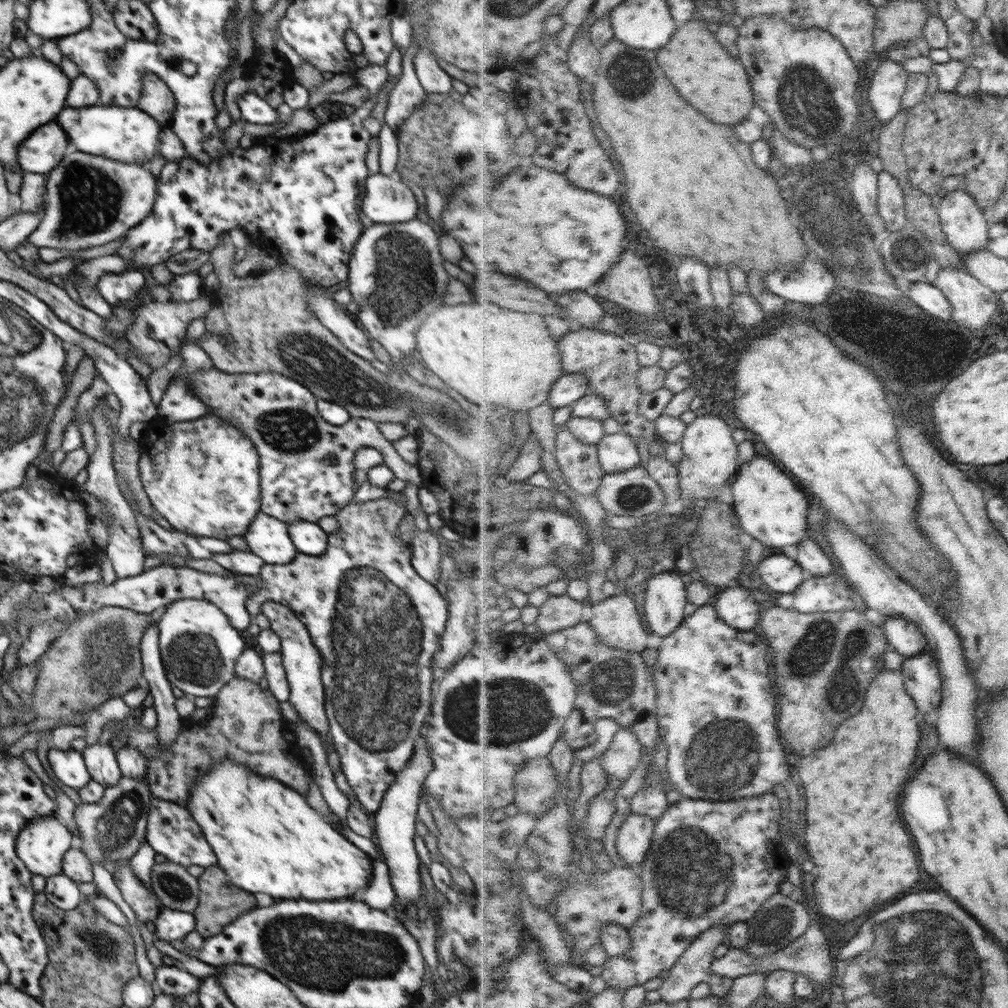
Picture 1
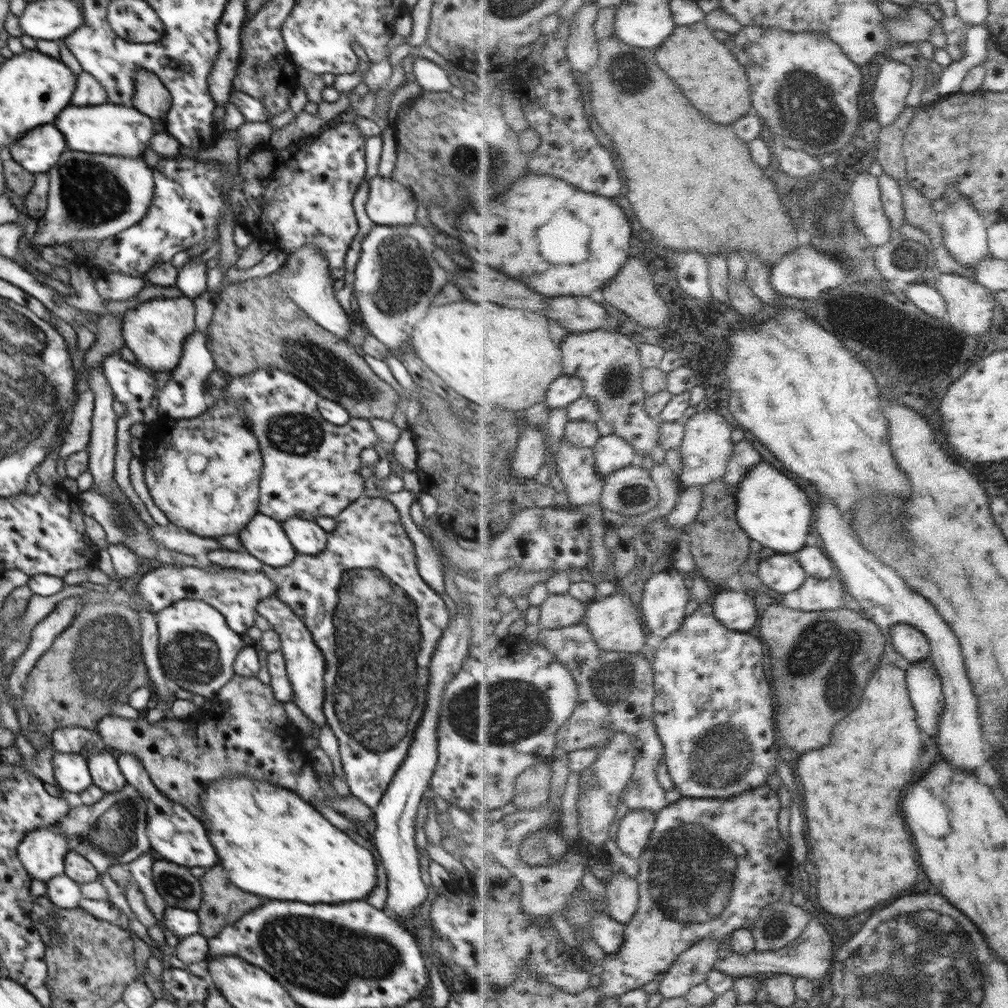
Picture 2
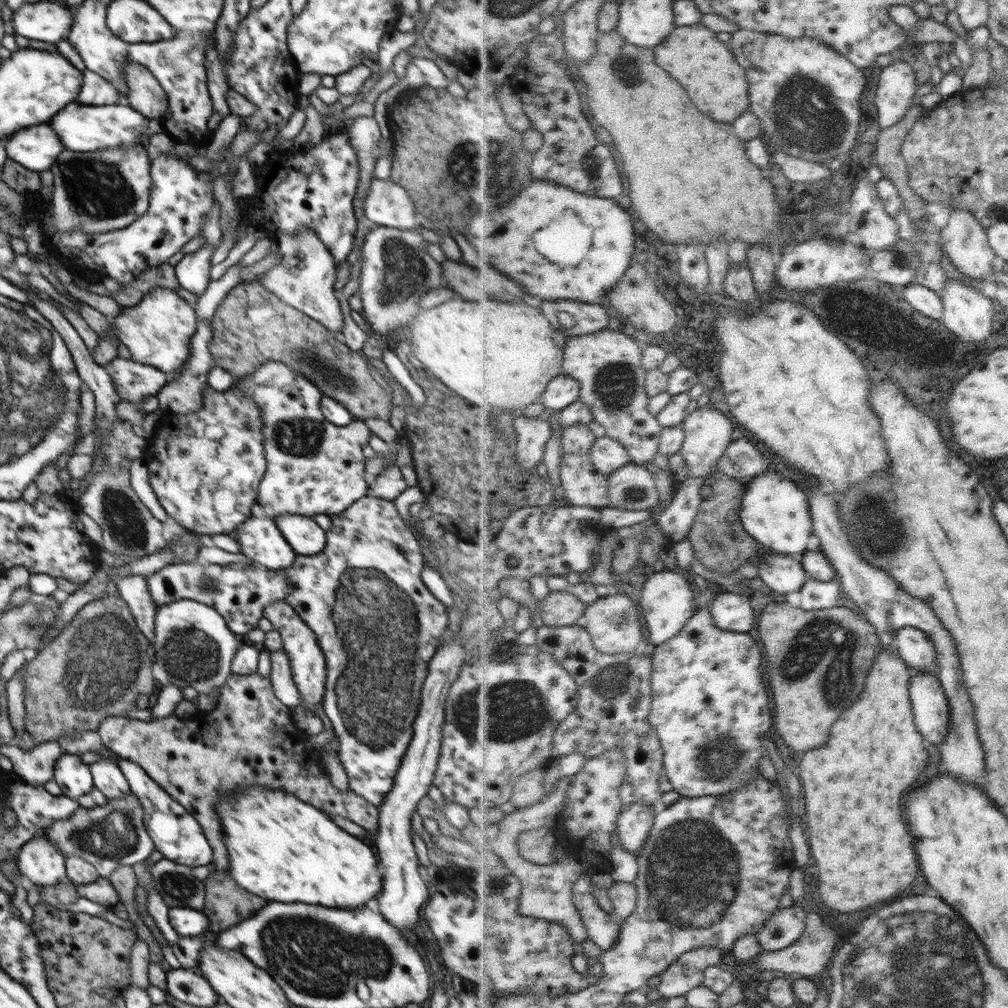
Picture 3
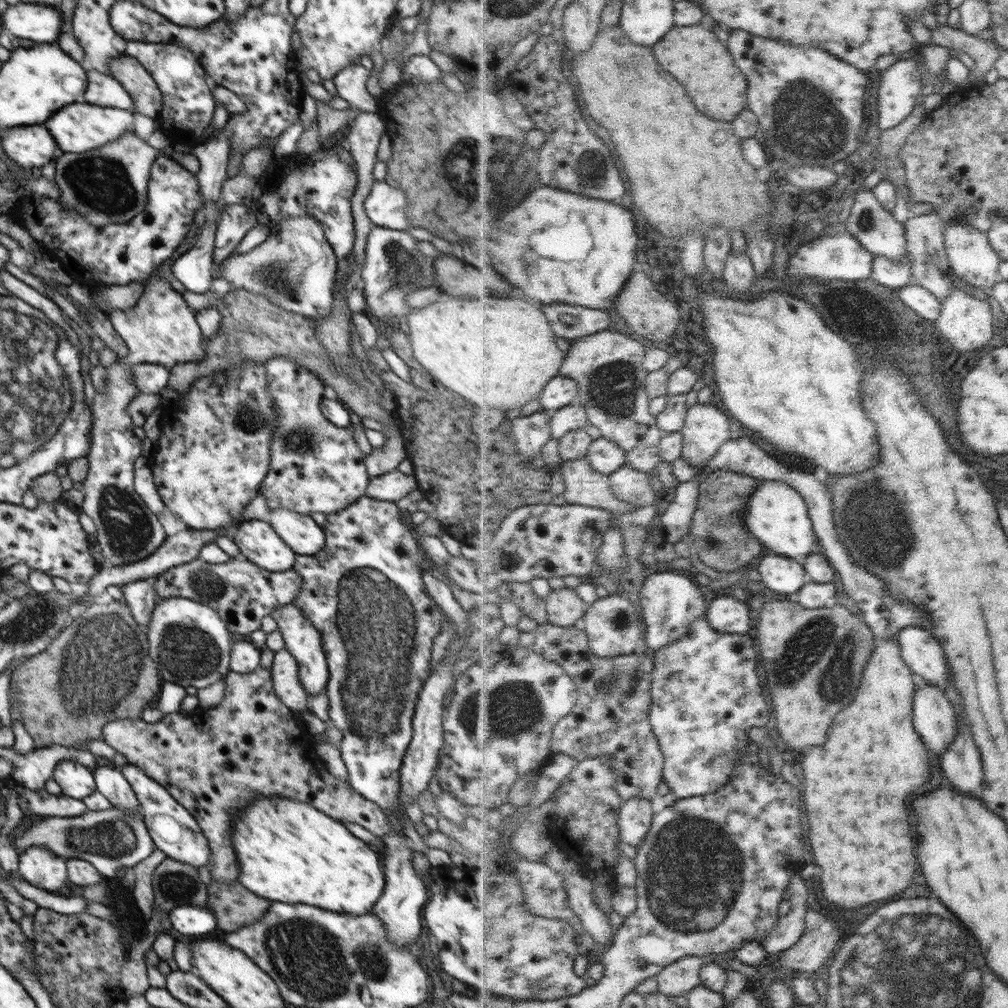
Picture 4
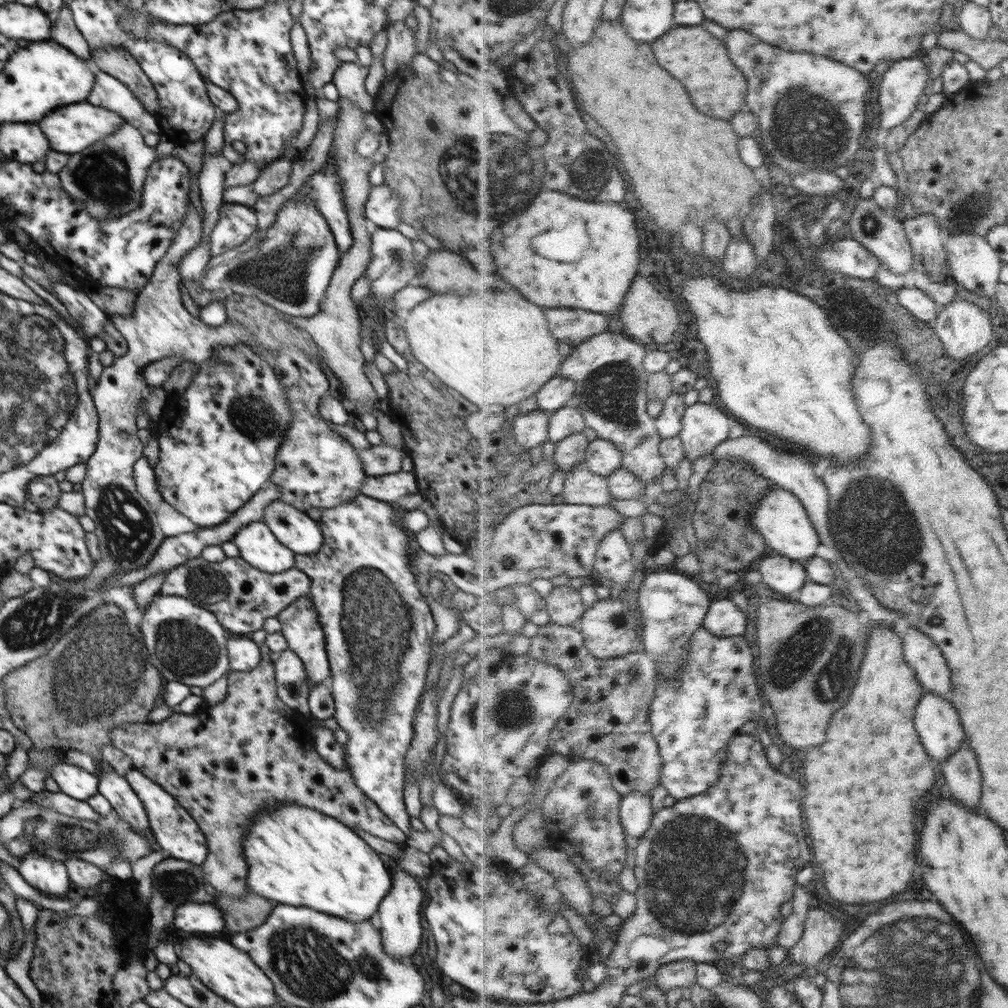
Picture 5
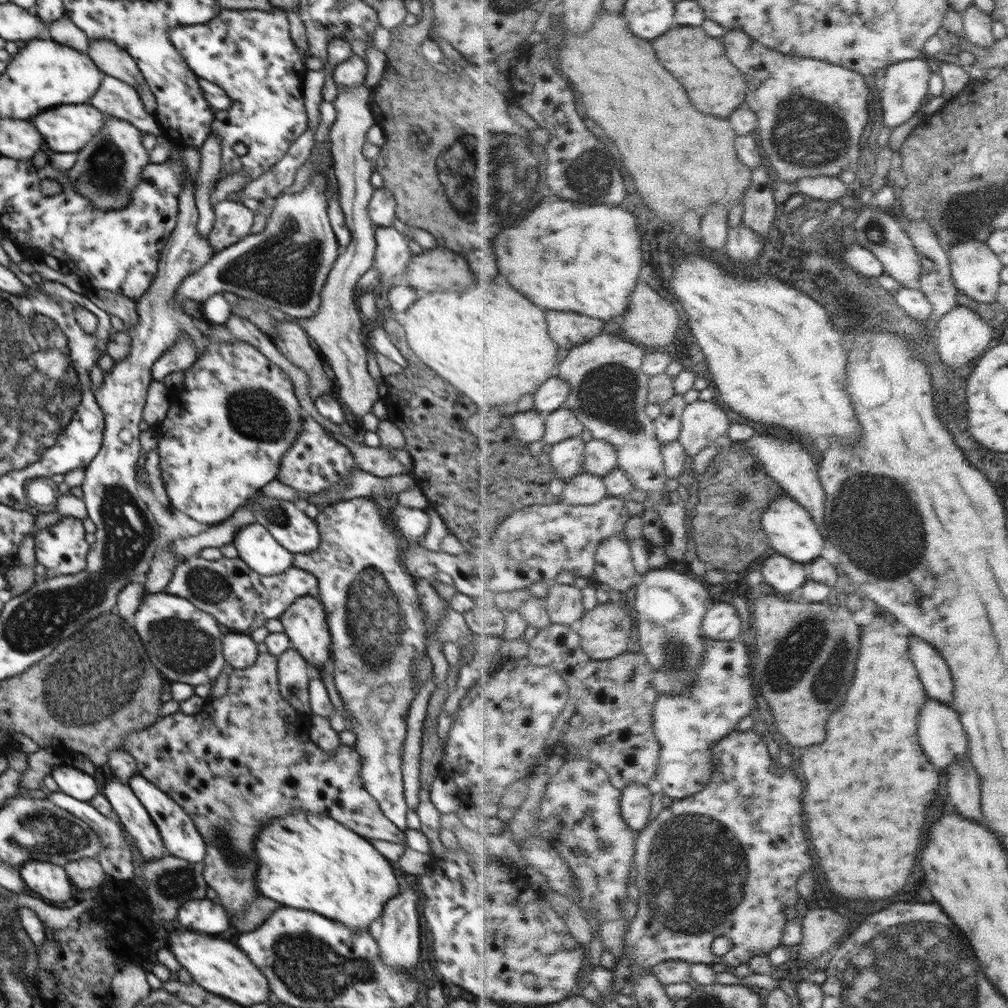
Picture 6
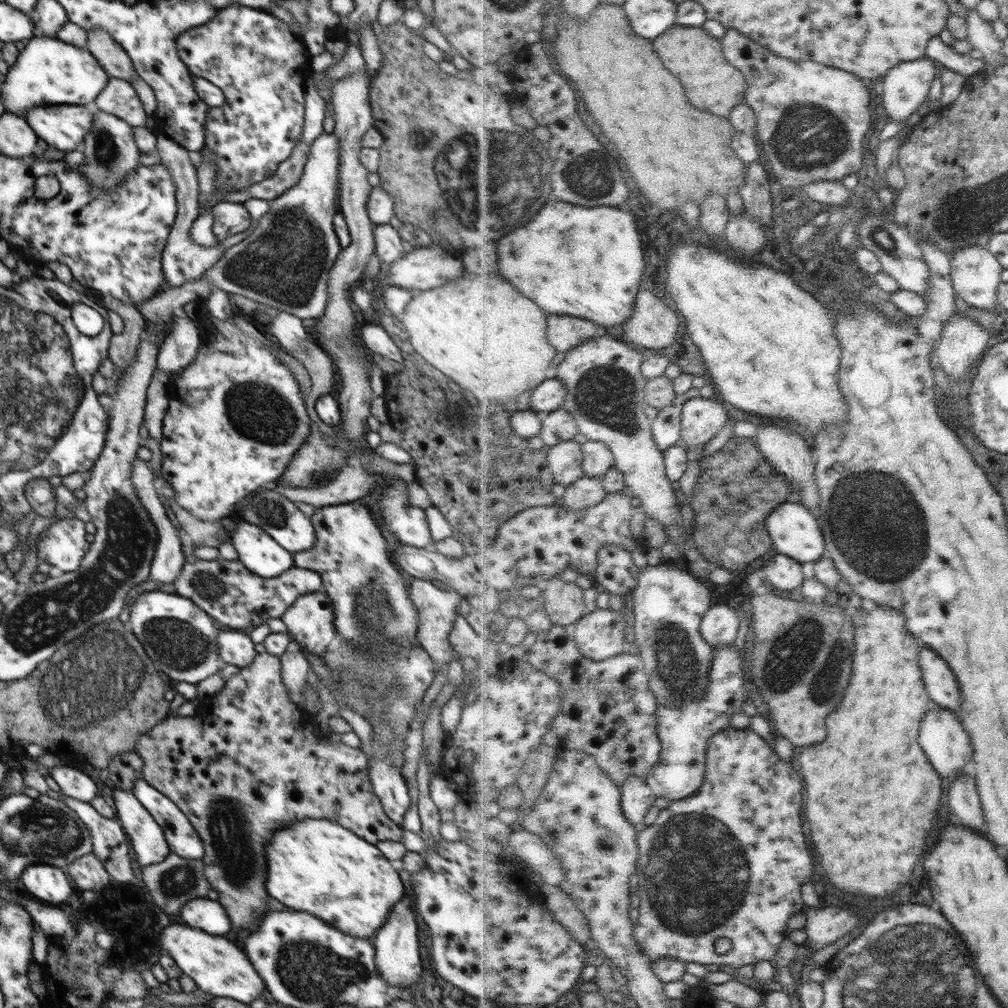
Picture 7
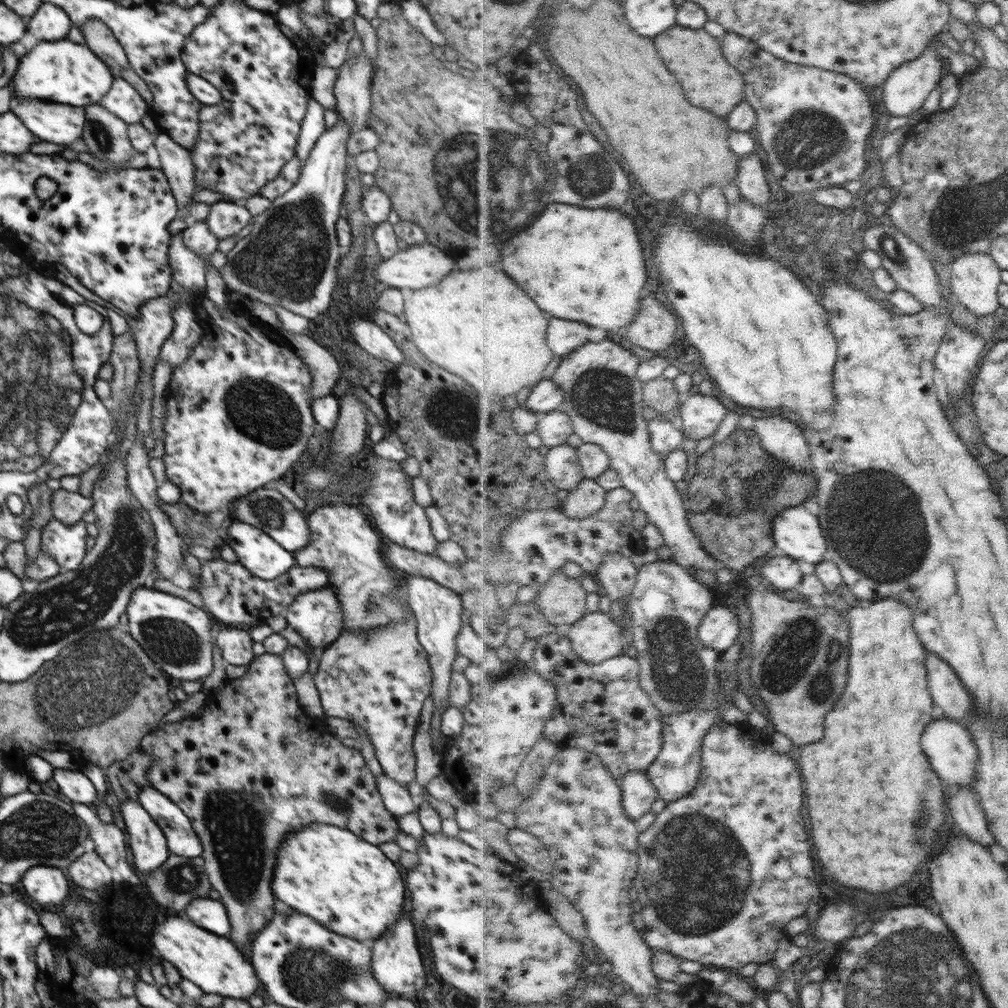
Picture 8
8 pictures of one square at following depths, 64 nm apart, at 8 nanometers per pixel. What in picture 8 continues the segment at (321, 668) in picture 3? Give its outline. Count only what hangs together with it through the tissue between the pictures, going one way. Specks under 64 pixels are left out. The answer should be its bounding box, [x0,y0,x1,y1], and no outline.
[284,585,342,648]

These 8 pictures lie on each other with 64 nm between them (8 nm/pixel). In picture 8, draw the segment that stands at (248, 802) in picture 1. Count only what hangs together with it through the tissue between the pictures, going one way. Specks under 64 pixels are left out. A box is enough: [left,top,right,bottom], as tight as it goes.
[271,822,406,943]

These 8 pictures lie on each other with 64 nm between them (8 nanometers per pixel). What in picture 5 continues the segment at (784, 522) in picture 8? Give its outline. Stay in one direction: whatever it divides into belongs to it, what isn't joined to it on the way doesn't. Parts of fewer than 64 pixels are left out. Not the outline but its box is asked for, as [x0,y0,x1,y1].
[754,485,820,560]

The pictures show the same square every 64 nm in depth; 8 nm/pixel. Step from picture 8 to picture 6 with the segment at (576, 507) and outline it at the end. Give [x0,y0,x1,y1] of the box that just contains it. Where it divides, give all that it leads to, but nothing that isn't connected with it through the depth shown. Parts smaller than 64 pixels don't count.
[561,470,610,505]

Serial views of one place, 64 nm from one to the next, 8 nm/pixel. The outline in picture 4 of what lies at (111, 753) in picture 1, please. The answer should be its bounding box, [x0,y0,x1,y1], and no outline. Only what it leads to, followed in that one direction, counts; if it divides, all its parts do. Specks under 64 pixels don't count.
[93,761,140,814]

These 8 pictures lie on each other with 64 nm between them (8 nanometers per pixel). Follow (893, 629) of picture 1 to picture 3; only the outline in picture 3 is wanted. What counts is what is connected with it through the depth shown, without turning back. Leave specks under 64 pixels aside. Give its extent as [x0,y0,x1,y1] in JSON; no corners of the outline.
[896,626,938,674]

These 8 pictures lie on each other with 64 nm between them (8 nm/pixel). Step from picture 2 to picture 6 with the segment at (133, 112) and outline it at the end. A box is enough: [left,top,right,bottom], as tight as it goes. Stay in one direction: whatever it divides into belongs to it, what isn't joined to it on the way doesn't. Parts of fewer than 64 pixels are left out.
[30,103,106,152]

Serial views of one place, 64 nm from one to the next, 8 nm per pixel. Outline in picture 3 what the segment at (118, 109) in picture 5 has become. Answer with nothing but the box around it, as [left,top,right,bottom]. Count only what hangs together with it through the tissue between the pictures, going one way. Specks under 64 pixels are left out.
[76,70,120,105]

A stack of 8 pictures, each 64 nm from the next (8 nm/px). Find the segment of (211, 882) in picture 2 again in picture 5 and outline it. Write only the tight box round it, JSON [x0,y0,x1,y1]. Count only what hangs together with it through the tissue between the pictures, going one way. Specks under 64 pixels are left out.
[209,891,276,933]

